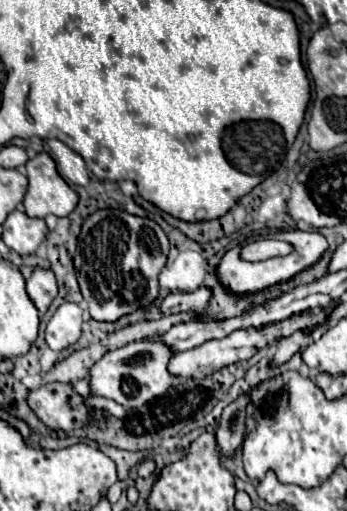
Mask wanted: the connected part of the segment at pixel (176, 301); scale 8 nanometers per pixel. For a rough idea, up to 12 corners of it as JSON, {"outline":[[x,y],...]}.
{"outline":[[211,288],[169,294],[161,302],[165,316],[205,310]]}

